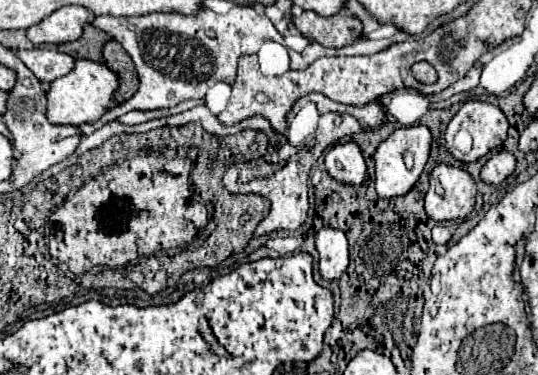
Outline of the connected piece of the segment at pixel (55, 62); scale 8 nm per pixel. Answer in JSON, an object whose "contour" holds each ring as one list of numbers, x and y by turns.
{"contour":[[32,48,32,50,18,50,16,56,32,70,32,74,42,82,52,82,74,68,74,58,56,50,46,48]]}

